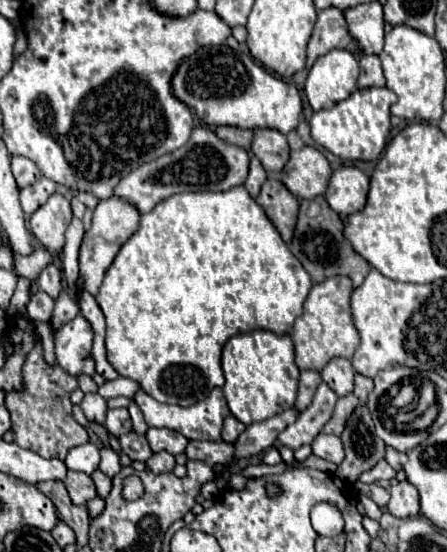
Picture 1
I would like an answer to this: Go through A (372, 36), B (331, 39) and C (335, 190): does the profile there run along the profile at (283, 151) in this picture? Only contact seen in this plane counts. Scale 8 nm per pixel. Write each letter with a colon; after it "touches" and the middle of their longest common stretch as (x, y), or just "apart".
A: apart
B: apart
C: apart

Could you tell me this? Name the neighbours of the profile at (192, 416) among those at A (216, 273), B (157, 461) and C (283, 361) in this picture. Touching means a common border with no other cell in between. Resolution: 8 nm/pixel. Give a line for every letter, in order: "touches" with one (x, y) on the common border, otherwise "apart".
A: touches (178, 405)
B: apart
C: touches (226, 400)

